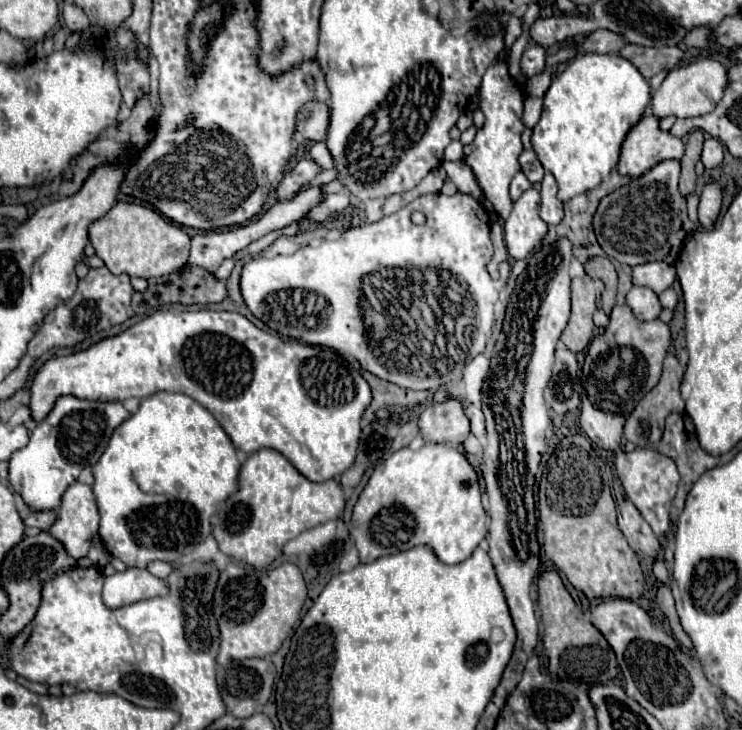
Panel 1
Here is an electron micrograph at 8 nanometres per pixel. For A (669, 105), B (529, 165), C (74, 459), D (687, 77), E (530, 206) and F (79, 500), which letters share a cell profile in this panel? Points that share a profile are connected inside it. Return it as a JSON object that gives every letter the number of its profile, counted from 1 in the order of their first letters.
{"A":1,"B":2,"C":3,"D":1,"E":4,"F":5}

